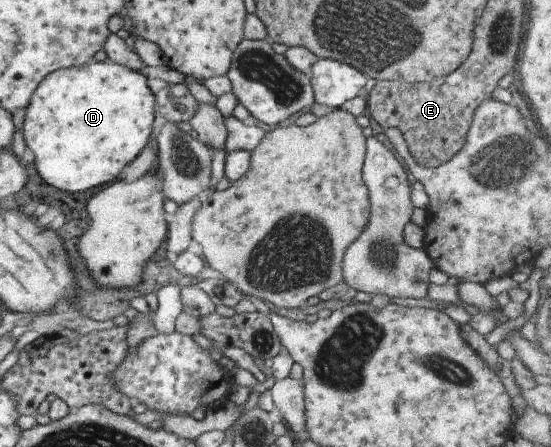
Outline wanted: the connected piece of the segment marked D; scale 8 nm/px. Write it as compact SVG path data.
M108 60L51 72L40 81L25 108L21 131L26 147L34 155L36 172L49 186L72 193L86 192L114 180L122 166L132 162L151 141L159 121L146 78Z

